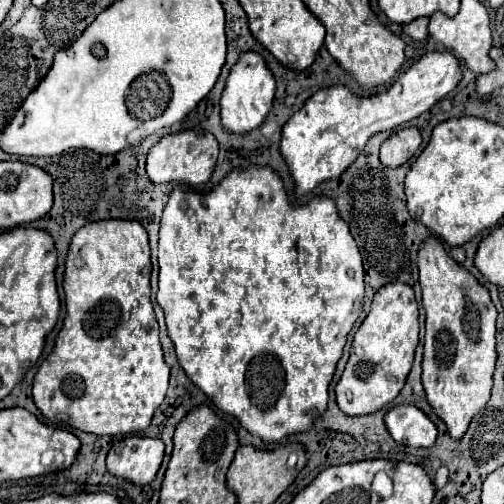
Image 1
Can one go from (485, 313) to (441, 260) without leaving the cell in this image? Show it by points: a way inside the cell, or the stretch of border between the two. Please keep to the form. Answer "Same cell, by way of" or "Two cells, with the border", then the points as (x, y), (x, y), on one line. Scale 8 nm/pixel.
Same cell, by way of (466, 283)

